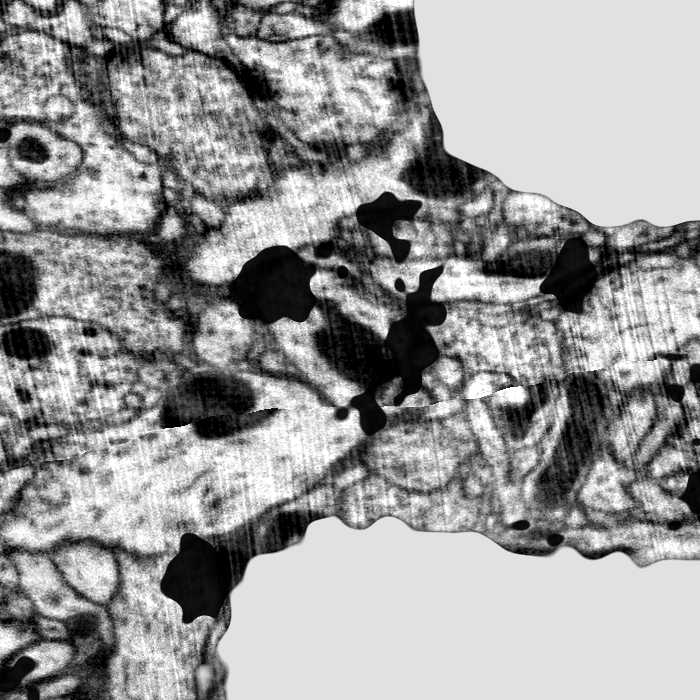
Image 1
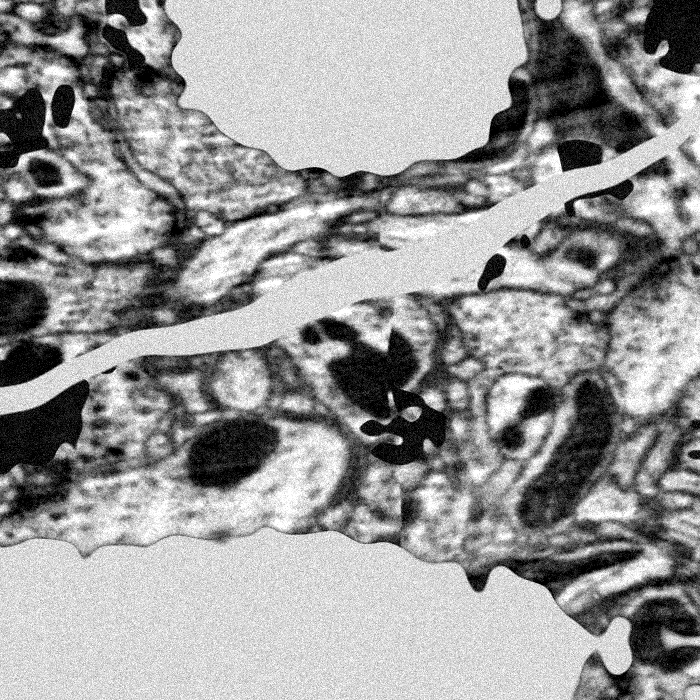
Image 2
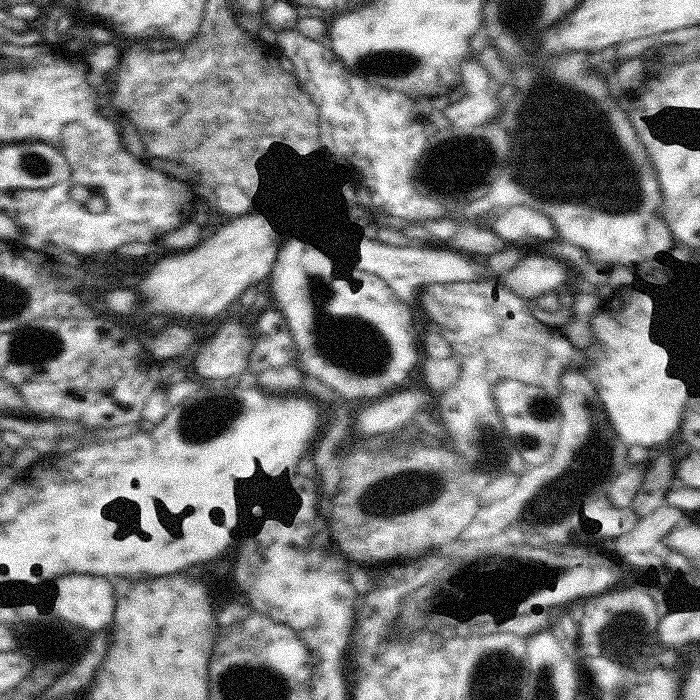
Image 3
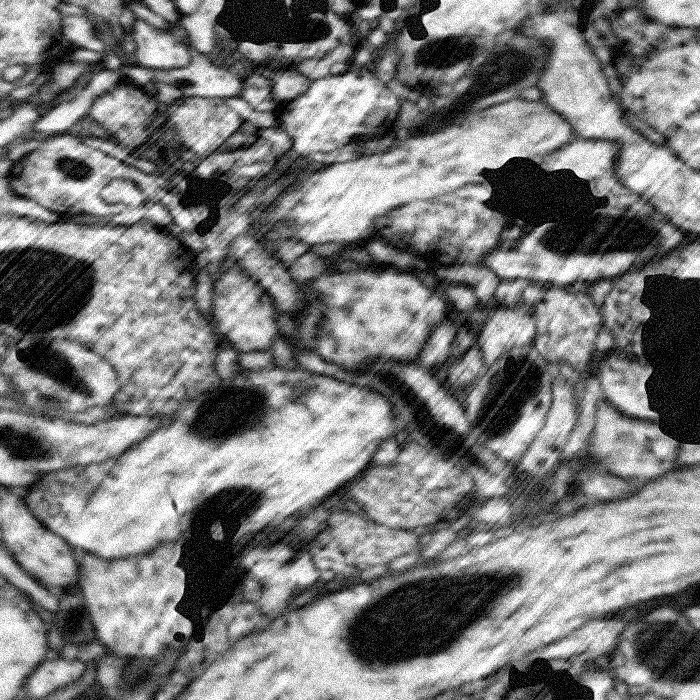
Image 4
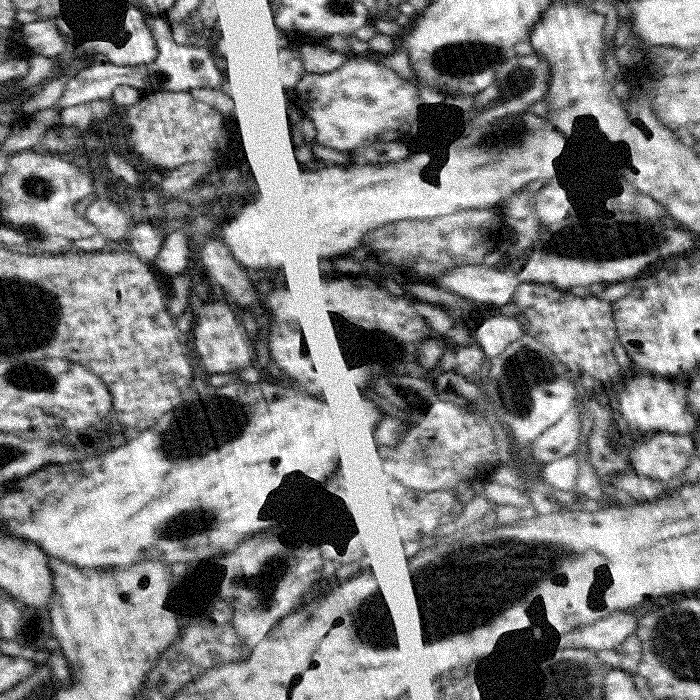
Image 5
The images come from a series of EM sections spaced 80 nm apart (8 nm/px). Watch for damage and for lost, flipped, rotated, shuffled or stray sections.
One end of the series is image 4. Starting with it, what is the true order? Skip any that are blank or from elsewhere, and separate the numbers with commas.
4, 5, 1, 2, 3

